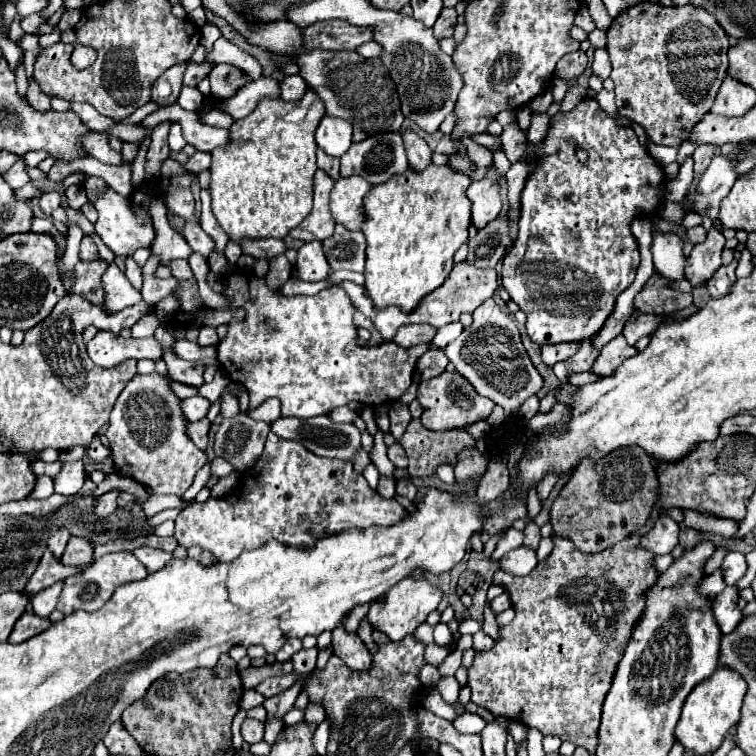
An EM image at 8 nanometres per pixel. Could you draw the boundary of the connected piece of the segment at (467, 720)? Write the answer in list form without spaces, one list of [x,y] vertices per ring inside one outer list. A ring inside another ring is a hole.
[[[461,713],[453,719],[453,725],[459,733],[481,733],[481,729],[487,725],[479,715],[475,713]]]

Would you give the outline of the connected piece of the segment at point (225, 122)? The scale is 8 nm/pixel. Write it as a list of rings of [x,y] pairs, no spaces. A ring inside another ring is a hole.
[[[215,107],[209,109],[207,113],[199,113],[199,119],[207,125],[217,125],[217,127],[225,127],[225,129],[229,129],[233,125],[233,119]]]

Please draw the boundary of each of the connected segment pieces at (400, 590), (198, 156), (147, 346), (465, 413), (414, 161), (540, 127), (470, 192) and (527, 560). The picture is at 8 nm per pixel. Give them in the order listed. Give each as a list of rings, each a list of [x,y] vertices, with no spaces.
[[[403,579],[401,583],[397,583],[387,599],[383,603],[377,603],[377,605],[371,605],[369,607],[369,613],[367,613],[367,621],[373,629],[377,631],[383,631],[391,641],[401,641],[405,635],[411,635],[415,633],[415,629],[425,623],[427,615],[433,613],[439,605],[443,597],[443,591],[435,585],[431,585],[429,581],[425,579]]]
[[[195,151],[195,155],[189,157],[187,163],[183,163],[183,169],[197,175],[199,171],[209,169],[209,165],[211,165],[211,155],[209,155],[209,153],[199,153],[199,151]]]
[[[99,331],[87,343],[87,355],[91,361],[103,369],[125,363],[127,359],[161,359],[161,345],[155,337],[149,339],[123,339],[111,331]]]
[[[449,371],[441,373],[435,379],[421,381],[417,401],[423,407],[421,423],[433,431],[447,431],[447,429],[471,425],[475,421],[485,421],[495,407],[495,403],[489,401],[487,397],[481,397],[465,377],[461,377],[459,373],[449,373]]]
[[[403,131],[403,141],[405,141],[405,151],[409,159],[409,169],[413,171],[423,171],[431,163],[431,149],[425,139],[421,139],[415,131]]]
[[[533,115],[531,127],[529,127],[529,133],[527,133],[529,143],[541,145],[547,137],[547,131],[549,131],[549,117],[547,115]]]
[[[485,177],[481,181],[473,181],[467,189],[467,197],[471,199],[471,221],[477,229],[483,229],[487,223],[497,219],[501,211],[501,195],[499,181],[493,177]]]
[[[525,545],[505,553],[503,559],[499,561],[499,569],[503,569],[505,573],[511,573],[515,577],[525,577],[529,571],[535,569],[535,565],[537,565],[537,555],[533,549],[525,547]]]

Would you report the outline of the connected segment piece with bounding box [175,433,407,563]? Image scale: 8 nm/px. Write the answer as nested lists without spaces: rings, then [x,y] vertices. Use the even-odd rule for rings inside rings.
[[[269,433],[267,437],[261,465],[263,469],[259,471],[259,475],[243,475],[243,485],[241,485],[243,493],[239,493],[239,487],[237,487],[223,499],[211,497],[205,503],[195,501],[187,509],[183,509],[175,519],[177,543],[183,547],[199,545],[201,549],[211,551],[217,561],[229,563],[243,549],[257,549],[265,545],[265,541],[269,539],[277,539],[293,547],[311,547],[315,545],[317,539],[325,535],[335,535],[351,527],[365,529],[369,525],[393,525],[407,515],[407,511],[395,499],[385,501],[377,491],[373,491],[367,485],[365,477],[357,473],[351,463],[317,457],[297,441],[285,441],[275,433]]]

